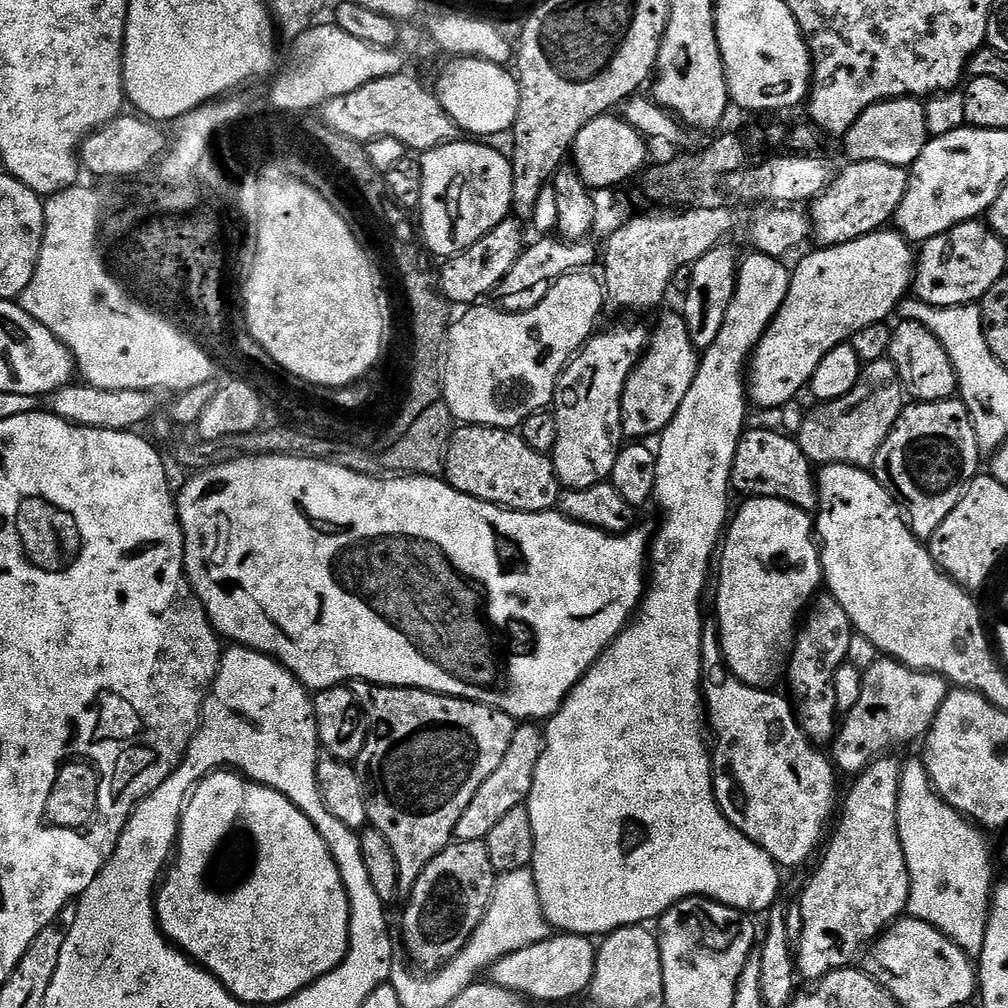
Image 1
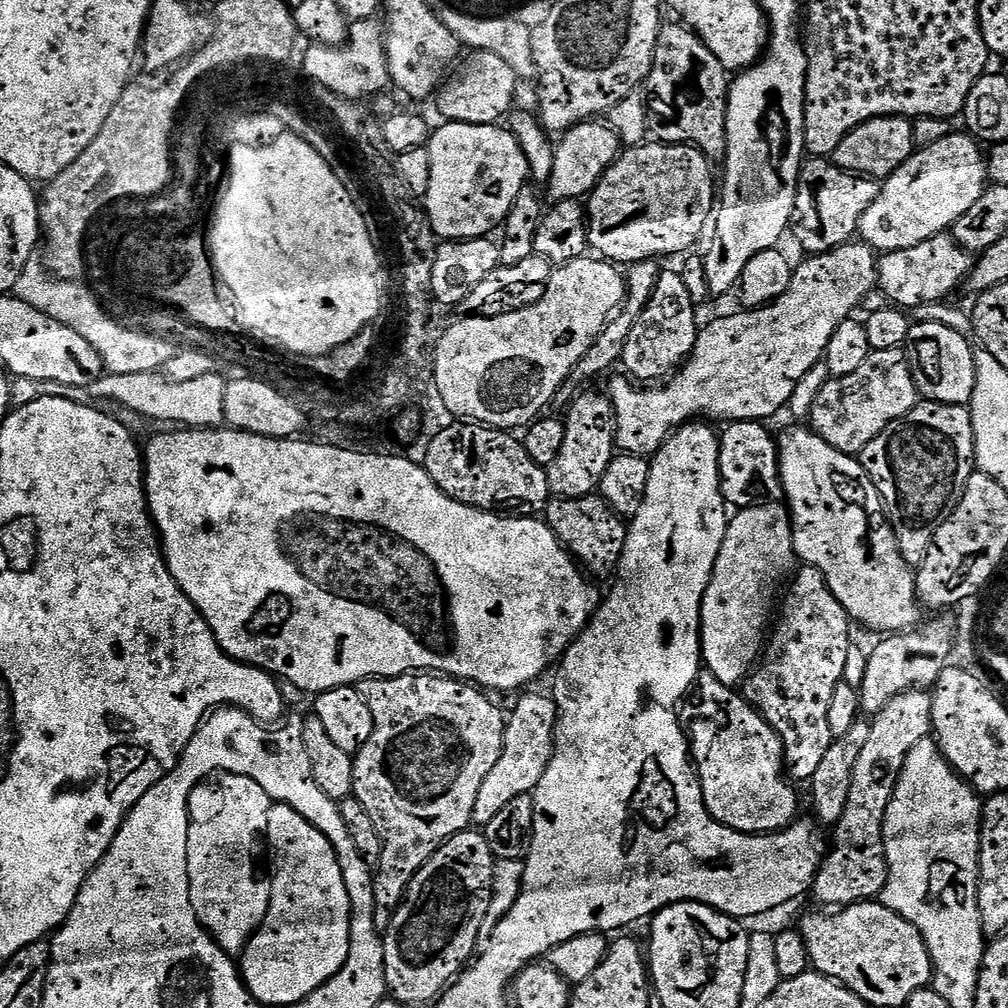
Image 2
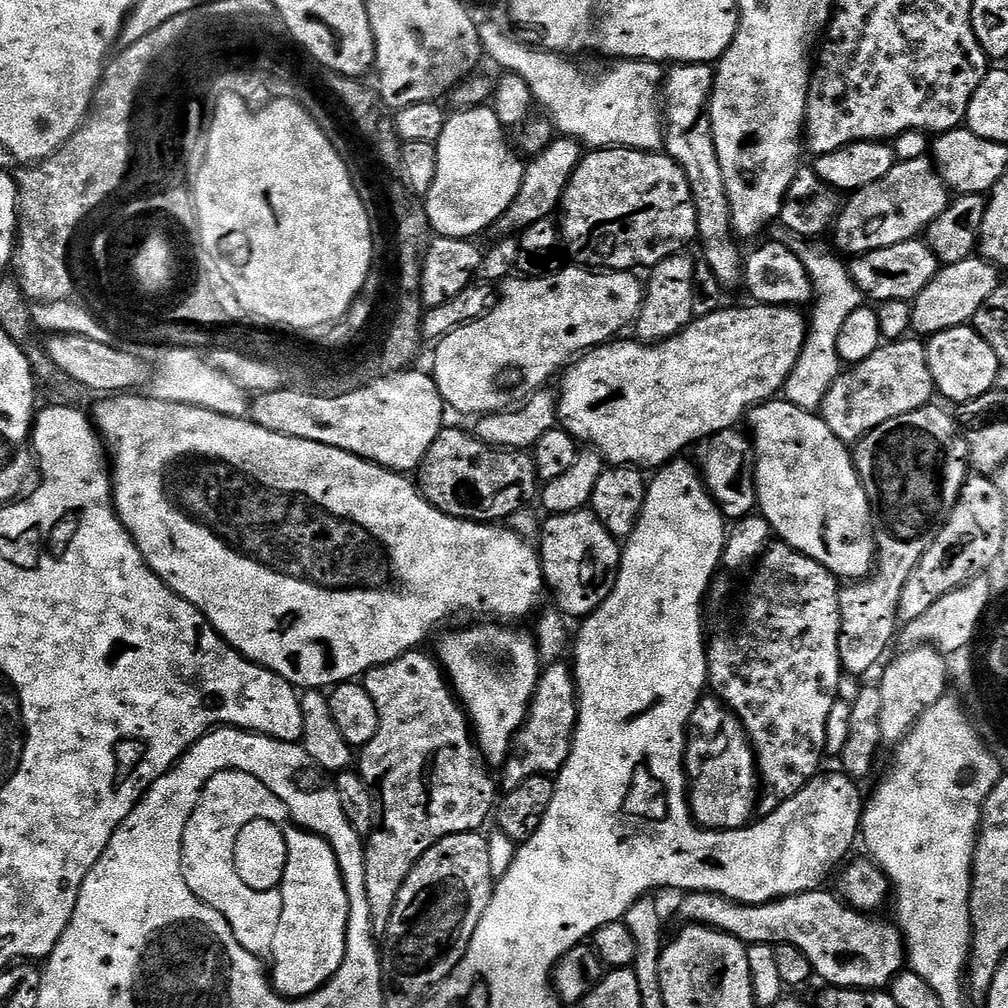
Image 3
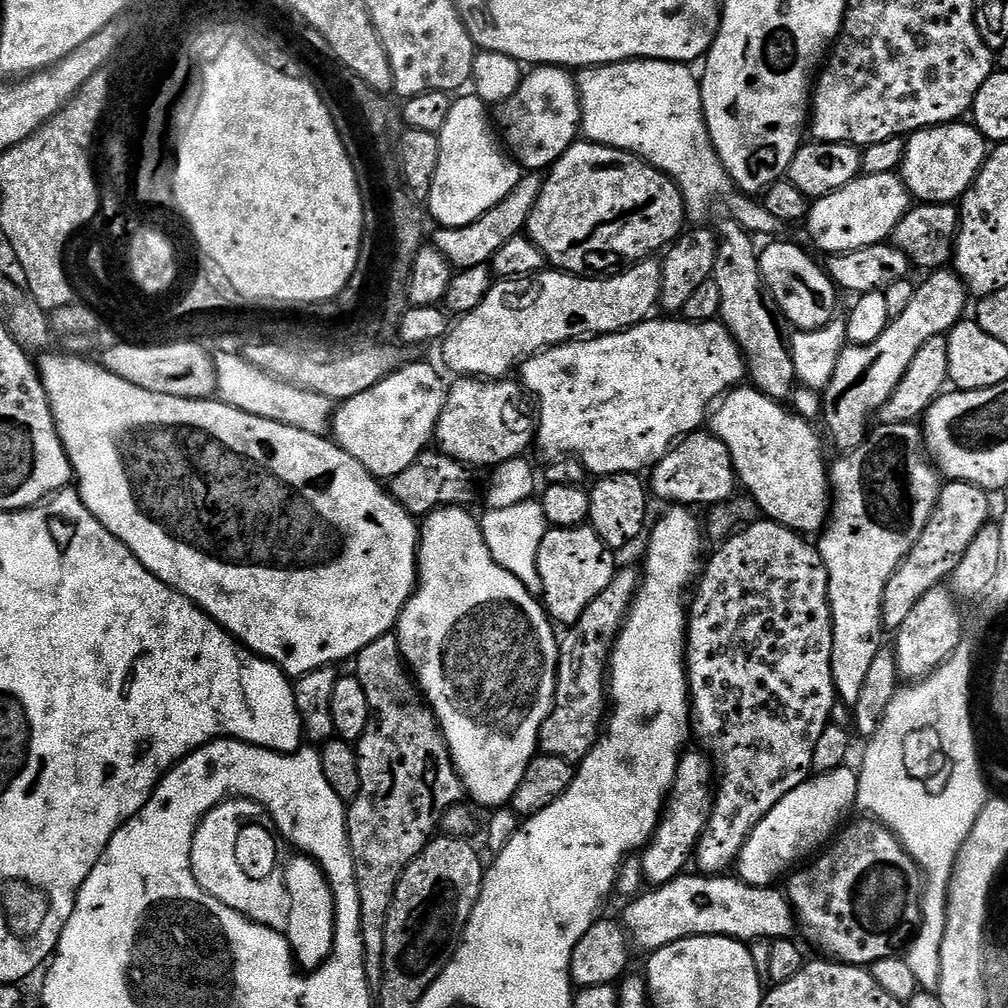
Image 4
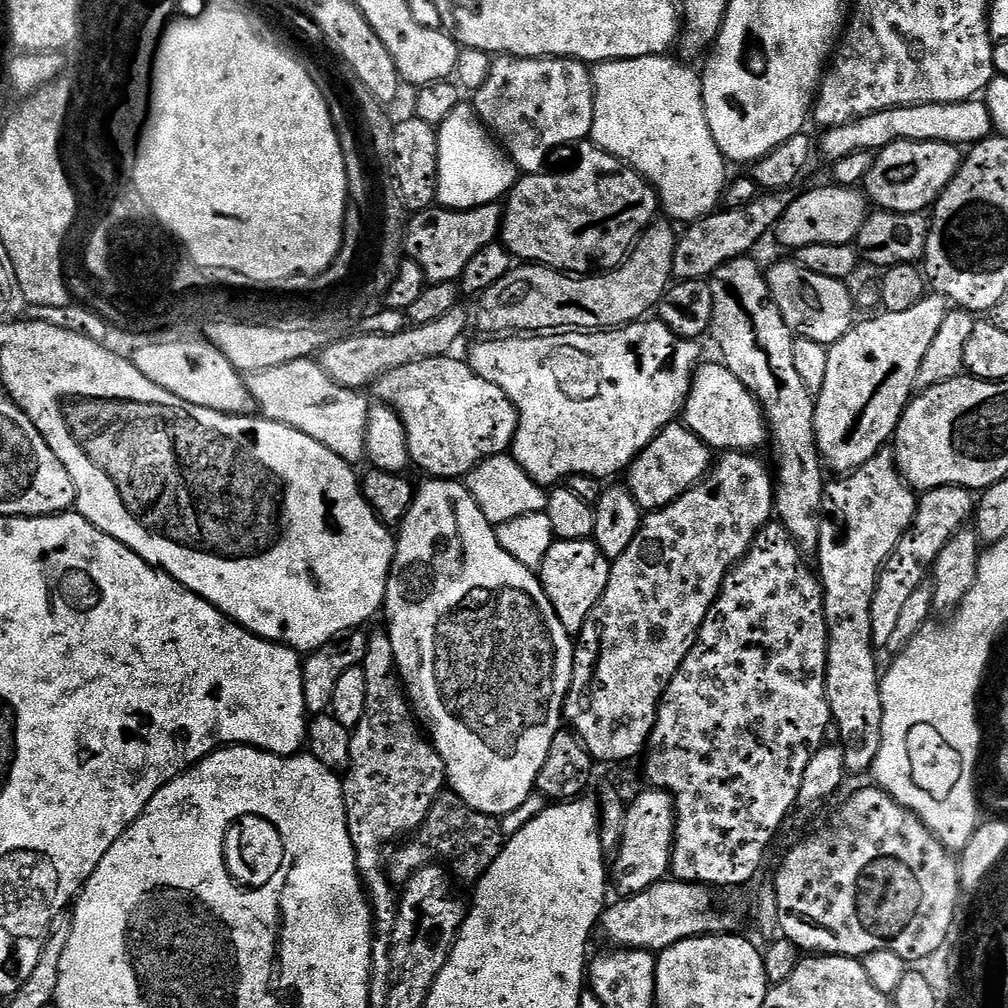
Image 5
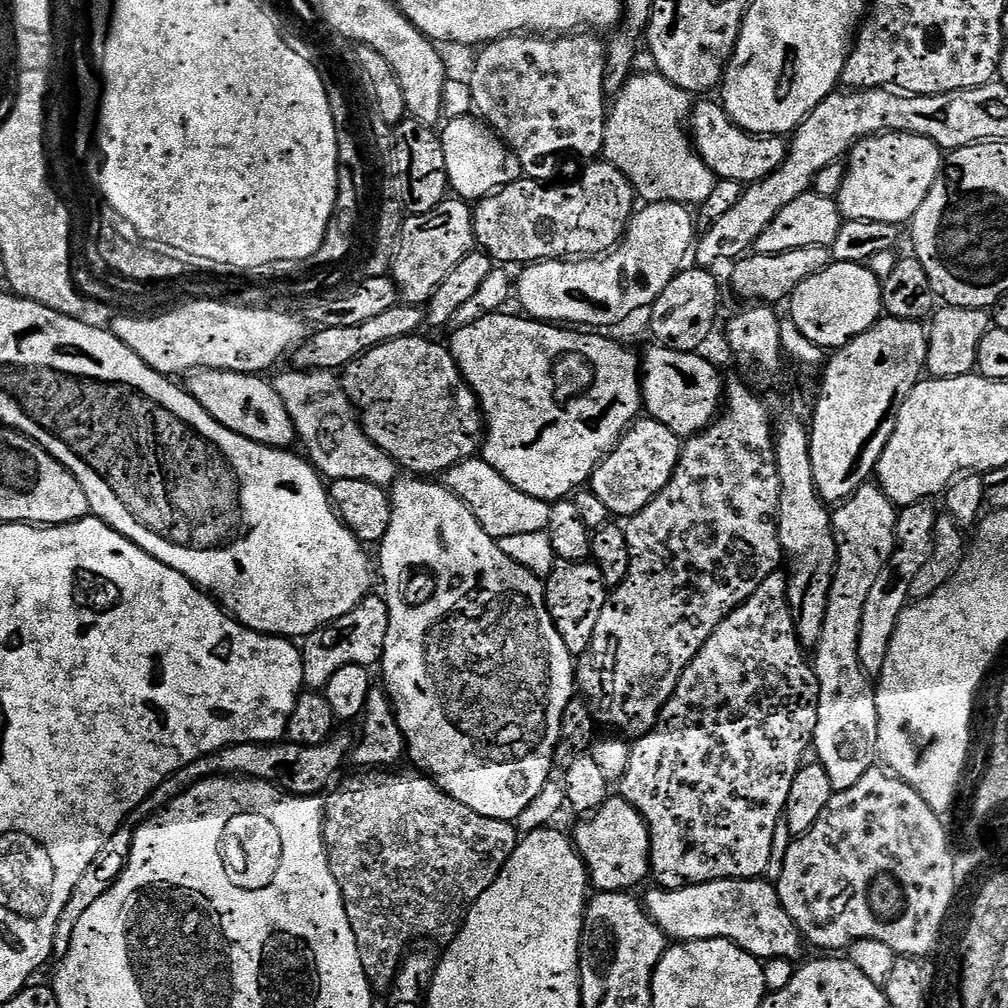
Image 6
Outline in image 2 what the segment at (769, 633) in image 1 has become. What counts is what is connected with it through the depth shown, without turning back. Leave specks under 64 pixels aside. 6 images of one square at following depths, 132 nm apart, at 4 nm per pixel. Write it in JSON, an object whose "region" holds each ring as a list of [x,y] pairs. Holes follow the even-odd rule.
{"region":[[[757,502],[751,508],[739,509],[729,519],[722,550],[718,550],[714,570],[706,586],[706,594],[700,603],[702,664],[707,671],[714,674],[714,678],[718,678],[718,682],[736,686],[753,671],[754,665],[761,659],[762,649],[766,644],[766,633],[770,628],[768,615],[772,612],[772,603],[775,602],[776,595],[778,595],[777,600],[781,595],[780,583],[784,579],[785,583],[793,575],[797,564],[798,557],[792,541],[792,518],[783,503],[761,504]]]}

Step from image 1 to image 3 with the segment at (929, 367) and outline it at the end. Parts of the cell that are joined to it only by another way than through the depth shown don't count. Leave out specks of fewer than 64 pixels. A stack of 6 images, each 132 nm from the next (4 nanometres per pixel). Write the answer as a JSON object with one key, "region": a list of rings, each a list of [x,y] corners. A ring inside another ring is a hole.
{"region":[[[961,326],[951,328],[950,330],[942,330],[936,332],[926,340],[926,362],[930,366],[930,374],[932,375],[932,383],[935,391],[940,392],[948,400],[953,400],[956,406],[969,404],[971,400],[977,400],[993,391],[997,387],[1002,371],[1002,365],[998,354],[994,354],[994,350],[990,350],[990,342],[986,342],[986,338],[982,338],[976,333],[975,327]]]}

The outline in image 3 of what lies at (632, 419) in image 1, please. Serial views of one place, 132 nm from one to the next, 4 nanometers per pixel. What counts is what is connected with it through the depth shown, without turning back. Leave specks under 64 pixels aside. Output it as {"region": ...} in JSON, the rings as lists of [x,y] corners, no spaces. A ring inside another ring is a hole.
{"region":[[[677,254],[666,257],[658,262],[647,273],[644,284],[644,301],[640,312],[634,321],[635,335],[641,341],[656,344],[660,340],[670,338],[678,334],[688,324],[692,323],[694,317],[694,270],[697,261],[691,260],[688,254]]]}

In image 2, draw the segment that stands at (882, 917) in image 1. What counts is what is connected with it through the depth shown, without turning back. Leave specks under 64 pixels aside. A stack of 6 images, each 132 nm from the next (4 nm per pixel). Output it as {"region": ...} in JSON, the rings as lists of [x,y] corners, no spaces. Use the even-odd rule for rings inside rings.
{"region":[[[912,688],[909,692],[898,694],[894,698],[890,698],[890,702],[886,702],[886,706],[882,706],[882,710],[875,713],[874,719],[871,721],[872,729],[870,730],[870,738],[867,739],[866,746],[862,749],[862,754],[859,755],[858,764],[854,767],[853,781],[850,785],[850,796],[846,801],[845,812],[834,825],[836,837],[831,837],[830,847],[827,849],[824,857],[824,862],[820,866],[820,874],[816,881],[813,882],[810,892],[811,895],[816,895],[817,905],[820,906],[847,906],[849,904],[859,904],[861,900],[876,900],[881,895],[888,881],[888,859],[886,858],[886,846],[884,845],[884,819],[886,818],[886,810],[890,806],[890,798],[896,789],[898,778],[902,774],[902,766],[906,762],[906,754],[910,754],[910,750],[914,750],[914,746],[918,746],[918,742],[929,739],[933,735],[932,731],[932,692]]]}

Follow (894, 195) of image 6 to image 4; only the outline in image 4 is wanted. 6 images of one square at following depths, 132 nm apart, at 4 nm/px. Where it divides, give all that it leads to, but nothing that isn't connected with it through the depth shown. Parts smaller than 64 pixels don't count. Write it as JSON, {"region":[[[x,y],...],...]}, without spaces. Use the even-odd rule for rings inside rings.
{"region":[[[957,122],[939,124],[936,128],[923,128],[907,137],[904,145],[904,161],[899,166],[898,175],[908,187],[909,197],[913,201],[922,204],[956,204],[975,182],[976,175],[982,170],[989,151],[989,141],[985,140],[983,134],[976,129],[975,123]]]}

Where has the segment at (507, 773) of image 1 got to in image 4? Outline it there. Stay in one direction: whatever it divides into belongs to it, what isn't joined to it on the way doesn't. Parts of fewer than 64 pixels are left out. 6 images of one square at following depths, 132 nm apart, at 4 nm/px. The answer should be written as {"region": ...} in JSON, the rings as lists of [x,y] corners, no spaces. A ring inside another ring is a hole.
{"region":[[[621,567],[610,582],[610,586],[606,586],[606,590],[602,590],[602,594],[598,594],[598,598],[594,598],[594,602],[590,602],[590,606],[586,606],[586,610],[578,623],[571,625],[565,631],[568,632],[565,636],[563,633],[562,639],[559,641],[560,661],[556,667],[556,704],[540,731],[538,748],[543,755],[557,756],[576,766],[588,757],[590,750],[600,739],[602,729],[606,724],[606,673],[610,667],[610,653],[616,635],[624,624],[628,609],[632,606],[637,587],[637,569],[635,572],[632,568]]]}

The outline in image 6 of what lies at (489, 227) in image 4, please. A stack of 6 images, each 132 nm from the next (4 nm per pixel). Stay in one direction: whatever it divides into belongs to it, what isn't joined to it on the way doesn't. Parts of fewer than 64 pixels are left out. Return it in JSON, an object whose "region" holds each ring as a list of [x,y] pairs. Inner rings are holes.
{"region":[[[446,198],[440,205],[421,216],[409,215],[401,226],[401,235],[393,258],[390,275],[396,283],[399,299],[406,304],[427,305],[438,286],[477,247],[471,203]]]}

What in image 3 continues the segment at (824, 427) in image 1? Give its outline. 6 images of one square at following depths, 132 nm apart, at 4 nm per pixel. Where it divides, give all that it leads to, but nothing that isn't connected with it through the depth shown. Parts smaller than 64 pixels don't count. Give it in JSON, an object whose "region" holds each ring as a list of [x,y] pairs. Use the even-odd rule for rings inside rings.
{"region":[[[905,338],[881,343],[870,358],[851,365],[847,370],[841,371],[840,377],[830,386],[824,401],[820,403],[818,415],[824,419],[826,426],[834,430],[834,434],[845,446],[855,445],[870,430],[882,426],[882,422],[890,422],[890,418],[899,418],[902,414],[910,414],[910,410],[929,407],[933,403],[934,385],[930,366],[926,362],[926,344],[920,338]]]}

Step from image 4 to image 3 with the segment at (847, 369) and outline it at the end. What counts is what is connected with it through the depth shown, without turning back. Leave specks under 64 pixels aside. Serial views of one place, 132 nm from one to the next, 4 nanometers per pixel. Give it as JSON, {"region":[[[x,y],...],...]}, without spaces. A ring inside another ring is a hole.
{"region":[[[983,258],[943,265],[930,282],[930,286],[926,286],[926,290],[922,290],[922,294],[918,294],[916,299],[911,301],[912,332],[917,337],[927,338],[942,330],[971,325],[982,302],[986,302],[986,298],[994,294],[1001,282],[1001,269]]]}

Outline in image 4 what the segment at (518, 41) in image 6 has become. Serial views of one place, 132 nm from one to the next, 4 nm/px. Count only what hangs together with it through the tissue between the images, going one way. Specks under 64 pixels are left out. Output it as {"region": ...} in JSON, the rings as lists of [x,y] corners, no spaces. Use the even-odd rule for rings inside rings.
{"region":[[[555,64],[536,66],[531,70],[525,71],[521,78],[520,85],[516,91],[514,91],[514,94],[511,94],[510,97],[506,98],[506,100],[499,105],[498,111],[500,111],[500,113],[498,113],[497,116],[495,113],[494,124],[498,129],[499,139],[502,141],[503,147],[510,153],[512,159],[515,160],[516,163],[520,165],[521,169],[524,170],[540,170],[536,168],[547,170],[551,168],[558,158],[562,158],[562,154],[567,150],[567,148],[569,148],[569,146],[571,146],[571,144],[577,143],[578,137],[582,132],[580,126],[580,92],[576,88],[576,76],[573,75],[569,69],[561,68]]]}

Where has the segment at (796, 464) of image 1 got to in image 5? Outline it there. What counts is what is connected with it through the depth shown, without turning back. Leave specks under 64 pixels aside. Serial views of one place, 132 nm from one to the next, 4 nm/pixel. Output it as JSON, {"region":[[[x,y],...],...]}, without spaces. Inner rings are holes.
{"region":[[[683,423],[667,424],[661,432],[636,455],[626,470],[628,493],[645,513],[670,506],[708,475],[714,463],[713,449],[702,443]]]}

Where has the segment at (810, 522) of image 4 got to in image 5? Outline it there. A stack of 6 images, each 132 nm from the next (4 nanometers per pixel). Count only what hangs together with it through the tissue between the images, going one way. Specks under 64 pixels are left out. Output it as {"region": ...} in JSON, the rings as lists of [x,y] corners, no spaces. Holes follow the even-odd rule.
{"region":[[[704,362],[697,367],[696,375],[692,378],[692,388],[682,409],[682,423],[713,450],[721,453],[755,453],[755,448],[760,448],[763,444],[765,447],[769,439],[764,413],[746,386],[742,386],[742,382],[738,382],[738,378],[734,378],[734,374],[730,374],[723,363],[715,363]]]}

